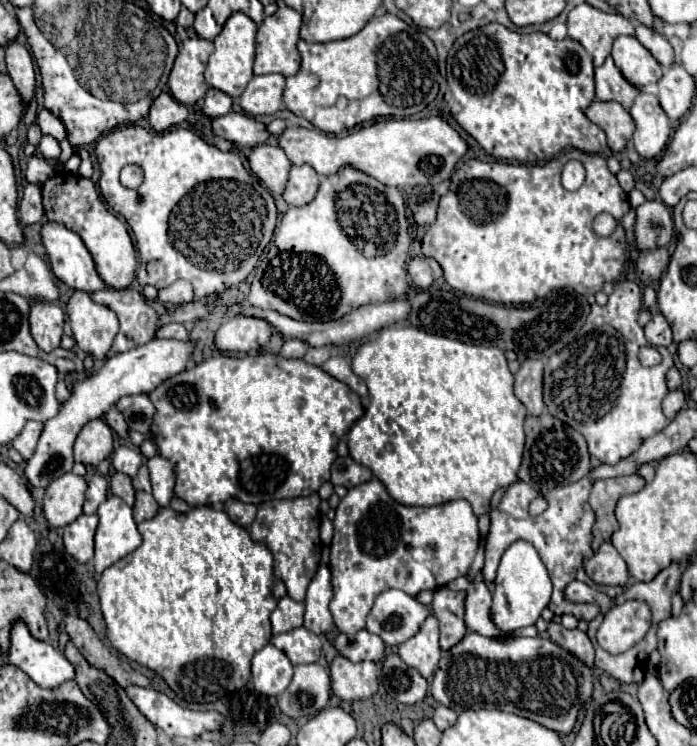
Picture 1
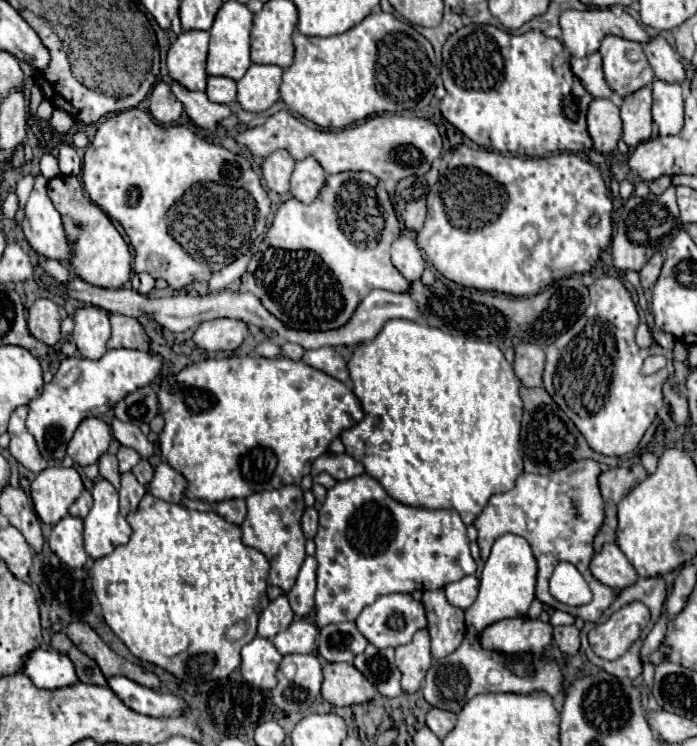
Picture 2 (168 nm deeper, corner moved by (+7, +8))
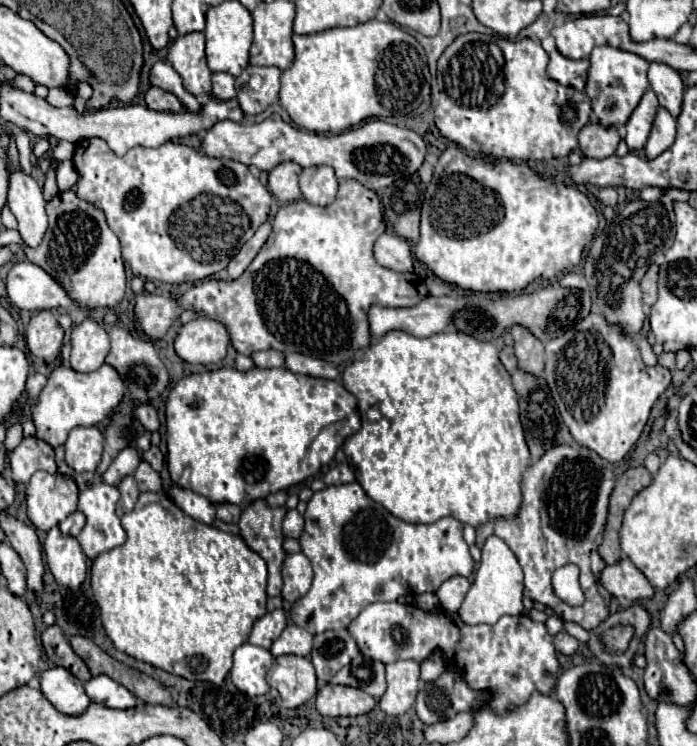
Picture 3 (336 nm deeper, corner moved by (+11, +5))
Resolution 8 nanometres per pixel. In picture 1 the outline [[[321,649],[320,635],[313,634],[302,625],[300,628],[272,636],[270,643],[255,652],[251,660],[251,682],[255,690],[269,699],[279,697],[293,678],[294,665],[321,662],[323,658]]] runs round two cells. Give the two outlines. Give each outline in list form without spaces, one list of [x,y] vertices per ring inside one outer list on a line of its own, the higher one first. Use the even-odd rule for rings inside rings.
[[[302,625],[300,628],[272,636],[270,644],[281,650],[293,665],[318,663],[323,658],[322,638]]]
[[[266,644],[251,660],[251,682],[257,692],[274,699],[287,689],[294,665],[274,644]]]

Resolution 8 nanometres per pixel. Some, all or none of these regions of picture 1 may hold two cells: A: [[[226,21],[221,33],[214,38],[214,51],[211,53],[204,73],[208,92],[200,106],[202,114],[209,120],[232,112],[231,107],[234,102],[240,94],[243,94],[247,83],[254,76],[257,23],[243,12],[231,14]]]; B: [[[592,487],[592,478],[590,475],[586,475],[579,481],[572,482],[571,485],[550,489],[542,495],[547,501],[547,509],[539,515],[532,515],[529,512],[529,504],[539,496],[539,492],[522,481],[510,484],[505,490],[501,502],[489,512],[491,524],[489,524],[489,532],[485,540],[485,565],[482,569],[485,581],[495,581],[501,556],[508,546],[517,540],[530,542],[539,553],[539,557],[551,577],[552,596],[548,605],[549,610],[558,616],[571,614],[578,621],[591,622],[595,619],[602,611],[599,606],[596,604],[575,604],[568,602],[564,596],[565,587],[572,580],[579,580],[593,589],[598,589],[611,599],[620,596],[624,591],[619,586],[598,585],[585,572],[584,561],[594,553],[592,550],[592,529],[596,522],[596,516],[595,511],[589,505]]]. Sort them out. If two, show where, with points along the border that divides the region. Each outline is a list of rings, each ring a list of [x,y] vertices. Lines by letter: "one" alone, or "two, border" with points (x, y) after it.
A: two, border (208, 89), (211, 87), (220, 89), (228, 93), (235, 100)
B: one

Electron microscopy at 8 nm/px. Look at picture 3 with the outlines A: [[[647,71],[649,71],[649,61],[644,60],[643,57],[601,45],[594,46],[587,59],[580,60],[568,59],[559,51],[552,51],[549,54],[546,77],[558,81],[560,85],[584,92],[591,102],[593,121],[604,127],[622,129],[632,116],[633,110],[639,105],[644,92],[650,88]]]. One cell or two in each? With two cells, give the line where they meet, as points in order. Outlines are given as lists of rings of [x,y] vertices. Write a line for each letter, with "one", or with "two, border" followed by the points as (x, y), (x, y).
A: two, border (588, 58), (589, 64), (583, 87), (584, 91)

